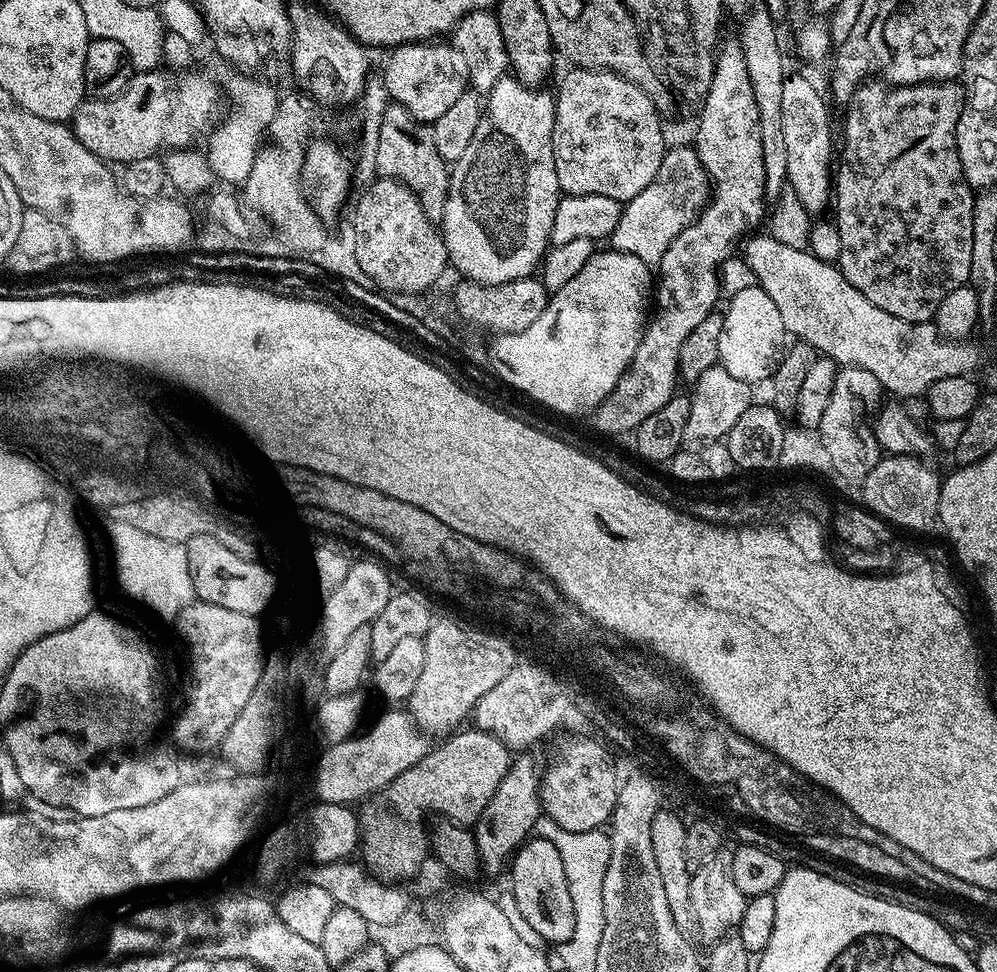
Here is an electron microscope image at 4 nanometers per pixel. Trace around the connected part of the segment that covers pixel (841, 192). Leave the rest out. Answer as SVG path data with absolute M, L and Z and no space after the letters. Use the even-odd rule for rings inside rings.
M869 78L854 90L852 99L847 101L848 113L844 116L844 149L839 149L838 163L834 168L834 223L840 239L840 273L854 286L854 290L862 290L874 306L886 310L886 314L894 314L894 318L902 318L906 322L927 324L933 319L942 306L942 298L950 294L950 290L965 287L970 280L970 249L974 246L974 214L978 204L972 201L974 190L966 182L962 174L962 162L958 158L956 145L956 127L964 105L964 86L956 80L934 80L926 84L902 84L889 86L883 79Z

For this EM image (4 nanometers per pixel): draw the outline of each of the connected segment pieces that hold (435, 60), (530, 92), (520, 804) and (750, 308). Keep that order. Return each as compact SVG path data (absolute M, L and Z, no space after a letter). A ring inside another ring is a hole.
M444 42L397 44L389 51L392 53L382 71L389 97L423 124L435 124L466 90L465 68L459 52L451 43L440 43Z
M511 74L502 76L500 81L486 93L486 103L480 113L478 130L474 130L474 138L470 142L470 146L466 146L466 154L462 154L462 158L458 158L451 165L450 194L446 198L446 214L442 221L442 235L446 242L451 267L453 269L456 267L461 272L459 275L465 280L473 280L479 284L501 284L502 282L521 280L533 275L539 269L544 254L550 247L555 211L558 210L562 193L558 186L558 170L554 170L554 146L552 145L556 102L553 93L551 91L543 92L544 90L540 86L523 84Z
M513 763L504 773L504 780L491 803L486 815L475 825L474 833L480 851L480 863L483 871L496 876L505 871L506 865L513 859L514 853L533 835L532 827L542 820L542 780L528 764Z
M757 284L731 295L728 302L718 340L719 365L748 384L765 383L776 372L786 348L784 340L788 338L778 306Z

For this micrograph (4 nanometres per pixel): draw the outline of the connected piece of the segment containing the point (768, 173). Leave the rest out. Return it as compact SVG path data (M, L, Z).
M758 10L740 24L738 39L742 54L746 57L746 71L750 74L750 86L754 90L754 102L758 102L758 126L762 126L762 166L764 167L764 194L769 201L775 202L784 191L786 174L786 145L782 135L782 86L786 69L780 44L776 41L777 21L764 10Z

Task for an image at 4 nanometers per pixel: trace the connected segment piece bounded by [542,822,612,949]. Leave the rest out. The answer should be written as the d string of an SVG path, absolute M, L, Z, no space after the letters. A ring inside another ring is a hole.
M551 822L545 823L543 828L543 839L554 842L566 866L566 882L570 886L570 898L574 898L575 939L589 940L591 947L595 949L602 942L602 930L606 930L606 910L602 906L602 884L606 878L606 868L610 866L611 835L604 830L571 832L562 830L562 826Z

